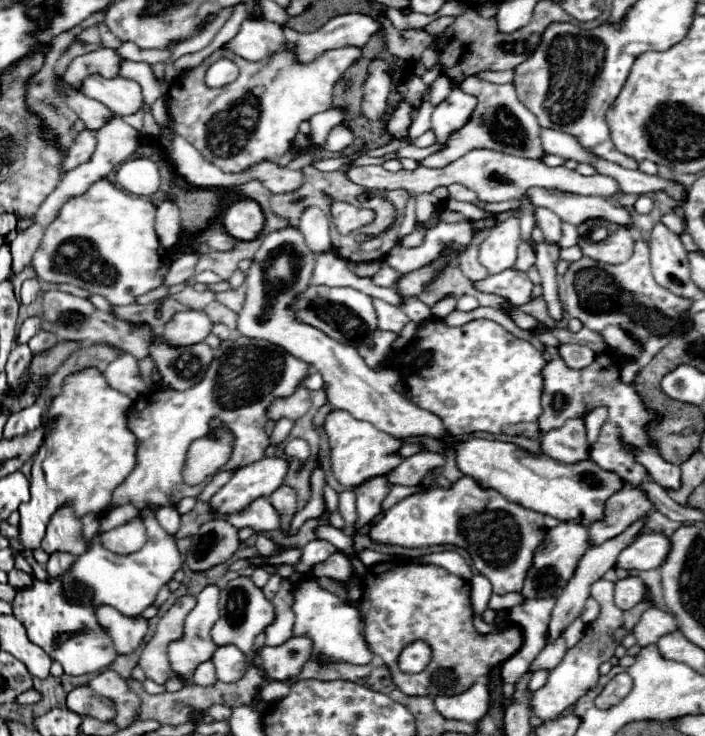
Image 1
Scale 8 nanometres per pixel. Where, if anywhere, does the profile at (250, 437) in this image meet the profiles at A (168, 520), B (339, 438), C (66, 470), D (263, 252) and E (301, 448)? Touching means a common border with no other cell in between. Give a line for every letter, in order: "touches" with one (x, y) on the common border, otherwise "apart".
A: touches (165, 506)
B: apart
C: touches (135, 453)
D: touches (279, 347)
E: apart

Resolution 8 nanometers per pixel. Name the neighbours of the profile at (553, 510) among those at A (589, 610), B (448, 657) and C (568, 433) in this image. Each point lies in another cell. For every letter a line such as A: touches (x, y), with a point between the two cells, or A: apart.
A: apart
B: apart
C: touches (576, 462)

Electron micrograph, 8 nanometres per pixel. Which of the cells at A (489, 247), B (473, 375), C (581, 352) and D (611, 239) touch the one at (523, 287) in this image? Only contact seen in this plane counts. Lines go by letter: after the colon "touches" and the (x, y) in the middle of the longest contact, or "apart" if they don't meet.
A: touches (501, 271)
B: apart
C: apart
D: apart

